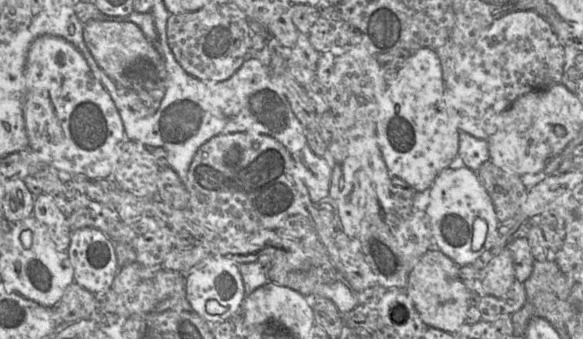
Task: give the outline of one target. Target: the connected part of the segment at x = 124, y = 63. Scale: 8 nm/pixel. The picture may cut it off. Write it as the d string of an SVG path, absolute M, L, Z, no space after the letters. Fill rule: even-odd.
M89 21L84 24L83 36L86 46L98 65L114 82L123 82L131 67L139 61L159 63L160 51L142 32L140 27L127 21Z

